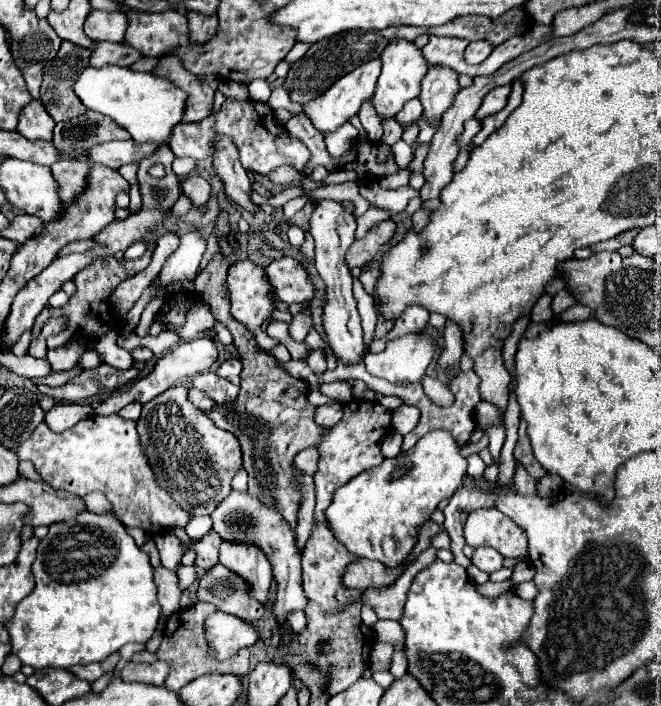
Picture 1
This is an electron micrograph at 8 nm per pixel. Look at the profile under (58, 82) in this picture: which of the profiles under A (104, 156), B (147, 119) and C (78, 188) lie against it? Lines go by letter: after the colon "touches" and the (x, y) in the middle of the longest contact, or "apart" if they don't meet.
A: apart
B: touches (76, 93)
C: touches (72, 117)

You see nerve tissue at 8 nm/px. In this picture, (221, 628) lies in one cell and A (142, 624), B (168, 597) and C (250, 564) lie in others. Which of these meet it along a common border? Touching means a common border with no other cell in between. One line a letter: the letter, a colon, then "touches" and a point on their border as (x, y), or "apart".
A: apart
B: apart
C: apart

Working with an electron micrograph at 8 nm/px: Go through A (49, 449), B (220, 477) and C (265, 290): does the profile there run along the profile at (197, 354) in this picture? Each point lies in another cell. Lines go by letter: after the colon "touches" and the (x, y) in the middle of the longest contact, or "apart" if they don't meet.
A: touches (106, 415)
B: touches (158, 395)
C: apart

